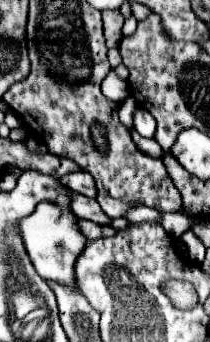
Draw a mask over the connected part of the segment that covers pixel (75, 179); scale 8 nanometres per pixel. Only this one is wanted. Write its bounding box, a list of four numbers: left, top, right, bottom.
[66,172,96,198]

